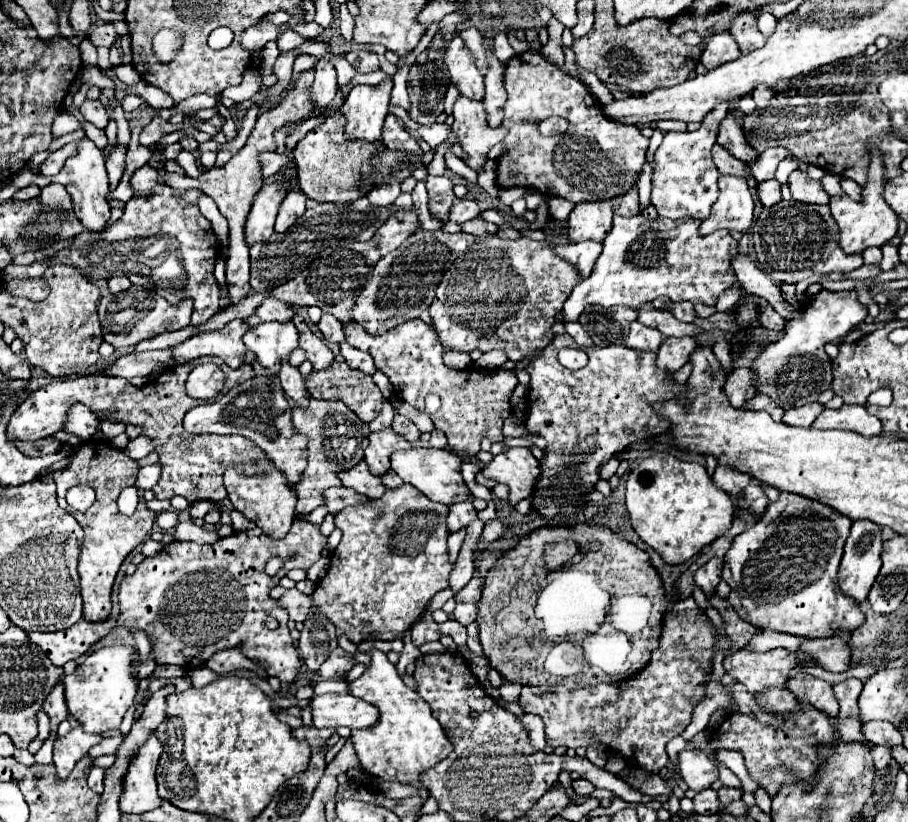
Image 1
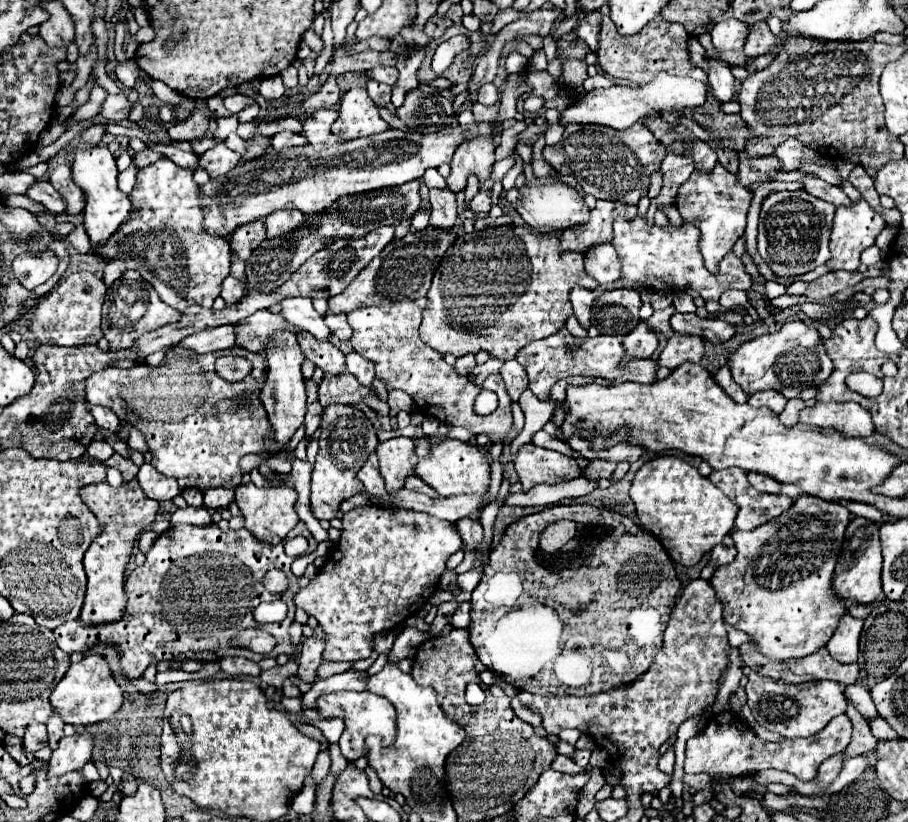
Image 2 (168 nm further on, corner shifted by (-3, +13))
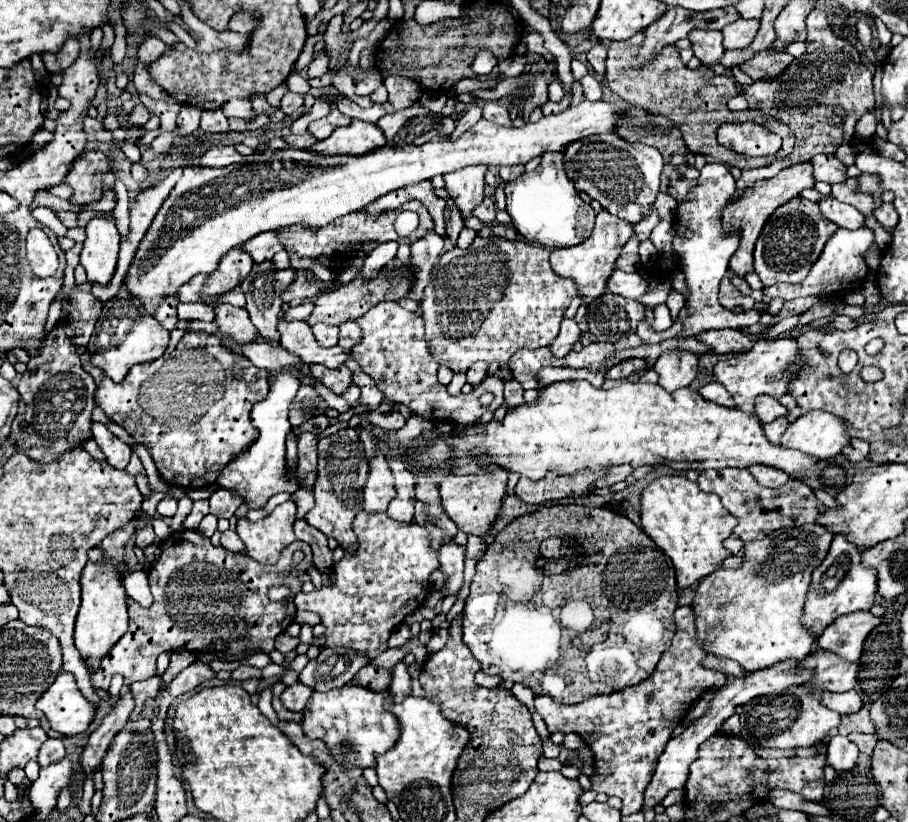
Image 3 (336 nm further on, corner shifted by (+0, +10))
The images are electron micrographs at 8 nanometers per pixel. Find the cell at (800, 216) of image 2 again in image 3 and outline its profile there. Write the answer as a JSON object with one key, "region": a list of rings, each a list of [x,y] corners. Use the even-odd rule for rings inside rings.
{"region":[[[800,196],[788,200],[784,206],[774,210],[754,250],[754,270],[758,272],[762,284],[774,286],[778,282],[802,282],[836,228],[838,226],[834,222],[822,216],[816,202]]]}

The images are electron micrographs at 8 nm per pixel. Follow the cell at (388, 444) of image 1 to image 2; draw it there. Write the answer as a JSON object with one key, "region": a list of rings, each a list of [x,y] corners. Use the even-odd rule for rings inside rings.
{"region":[[[395,437],[389,441],[379,443],[377,447],[379,455],[379,469],[385,477],[389,495],[395,495],[399,489],[403,489],[405,479],[415,475],[417,455],[413,449],[413,441],[409,437]]]}

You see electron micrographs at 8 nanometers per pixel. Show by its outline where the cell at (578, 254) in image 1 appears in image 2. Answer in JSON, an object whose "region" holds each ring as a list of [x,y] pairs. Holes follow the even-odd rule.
{"region":[[[597,245],[585,255],[585,269],[601,285],[621,279],[621,263],[613,245]]]}

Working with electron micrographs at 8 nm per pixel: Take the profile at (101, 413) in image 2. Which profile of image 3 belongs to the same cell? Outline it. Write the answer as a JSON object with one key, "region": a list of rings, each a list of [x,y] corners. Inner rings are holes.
{"region":[[[94,422],[94,440],[98,442],[100,450],[104,452],[108,464],[112,464],[114,468],[126,468],[128,460],[130,460],[130,446],[124,444],[120,438],[116,438],[106,424],[102,422]]]}

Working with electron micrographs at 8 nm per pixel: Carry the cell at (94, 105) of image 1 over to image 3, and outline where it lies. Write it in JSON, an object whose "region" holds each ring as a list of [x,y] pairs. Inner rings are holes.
{"region":[[[138,104],[138,106],[134,106],[132,114],[126,116],[126,120],[128,120],[128,124],[132,124],[132,126],[144,126],[150,116],[152,116],[152,114],[144,108],[144,104]]]}

